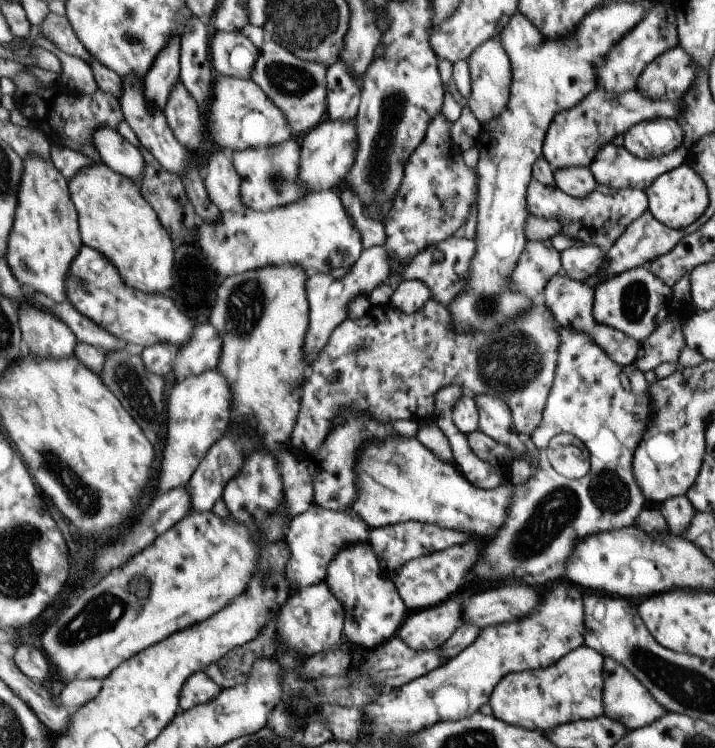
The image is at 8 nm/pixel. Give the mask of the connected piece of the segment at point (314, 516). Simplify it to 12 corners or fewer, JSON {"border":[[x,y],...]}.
{"border":[[312,504],[291,519],[282,574],[296,593],[321,583],[335,554],[367,543],[350,507]]}

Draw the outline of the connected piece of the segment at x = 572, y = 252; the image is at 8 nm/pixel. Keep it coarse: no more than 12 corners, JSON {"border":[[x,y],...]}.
{"border":[[573,246],[558,254],[573,281],[593,279],[604,266],[597,246]]}

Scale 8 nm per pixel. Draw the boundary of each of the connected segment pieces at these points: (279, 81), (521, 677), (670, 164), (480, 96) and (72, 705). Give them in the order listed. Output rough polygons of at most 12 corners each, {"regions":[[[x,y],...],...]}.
{"regions":[[[265,38],[250,79],[300,140],[326,117],[326,68]],[[582,645],[507,674],[492,716],[541,732],[602,716],[602,660]],[[604,145],[588,170],[596,184],[645,191],[661,174],[687,162],[679,146],[639,159]],[[499,38],[468,57],[466,107],[480,125],[507,105],[511,66]],[[101,679],[64,684],[59,704],[69,715],[97,697]]]}

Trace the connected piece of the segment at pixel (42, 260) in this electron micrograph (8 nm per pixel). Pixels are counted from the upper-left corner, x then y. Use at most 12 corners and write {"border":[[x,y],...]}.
{"border":[[21,160],[3,260],[24,289],[66,301],[82,246],[68,184]]}

